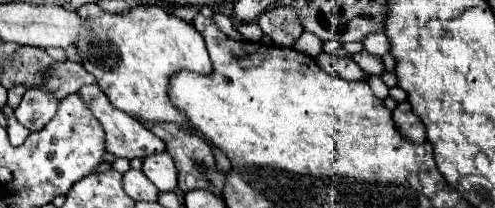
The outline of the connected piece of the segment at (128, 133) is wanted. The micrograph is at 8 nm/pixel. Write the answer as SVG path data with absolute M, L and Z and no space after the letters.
M92 84L92 86L82 86L78 90L80 98L86 102L86 106L90 108L92 116L102 124L104 128L104 136L106 136L106 152L114 154L114 156L120 156L120 158L146 158L150 154L156 154L156 152L162 152L164 146L162 146L162 140L156 138L152 132L148 132L138 120L134 120L132 116L128 116L126 112L114 108L110 104L110 100L106 98L106 94L102 94L102 90Z

